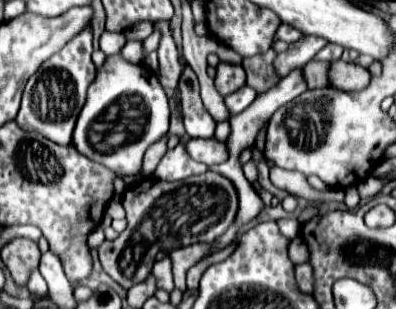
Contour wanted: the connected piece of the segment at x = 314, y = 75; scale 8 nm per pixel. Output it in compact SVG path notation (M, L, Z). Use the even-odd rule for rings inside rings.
M310 61L302 67L302 77L308 85L308 89L326 87L326 65L324 61Z

